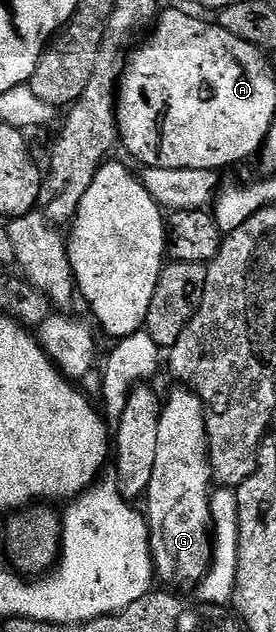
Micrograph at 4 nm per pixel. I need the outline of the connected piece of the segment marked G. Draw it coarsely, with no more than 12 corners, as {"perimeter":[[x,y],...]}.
{"perimeter":[[165,399],[144,495],[150,557],[170,588],[214,556],[202,401]]}

